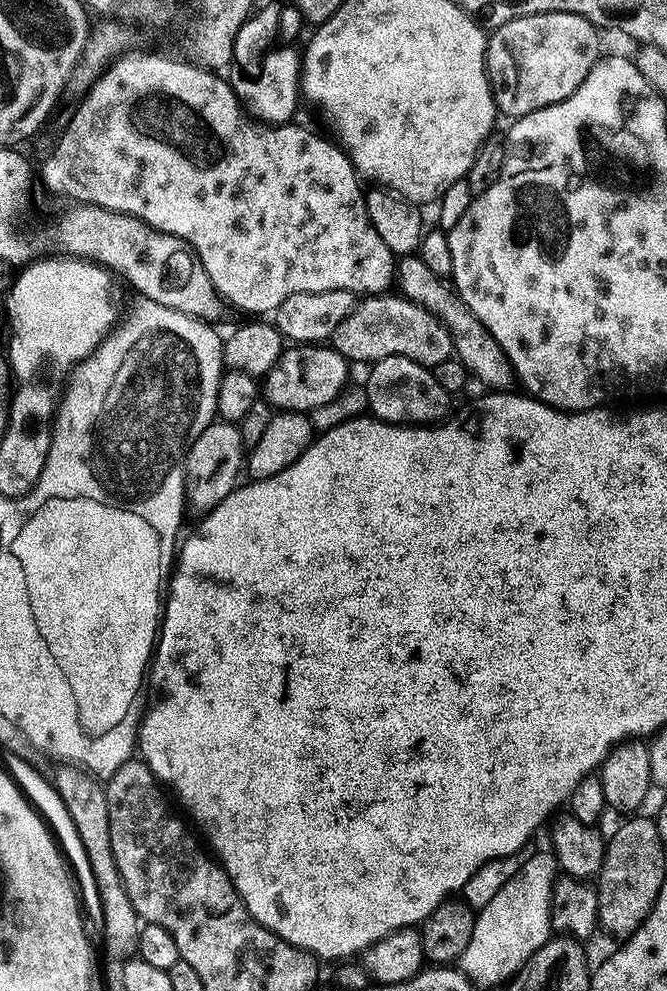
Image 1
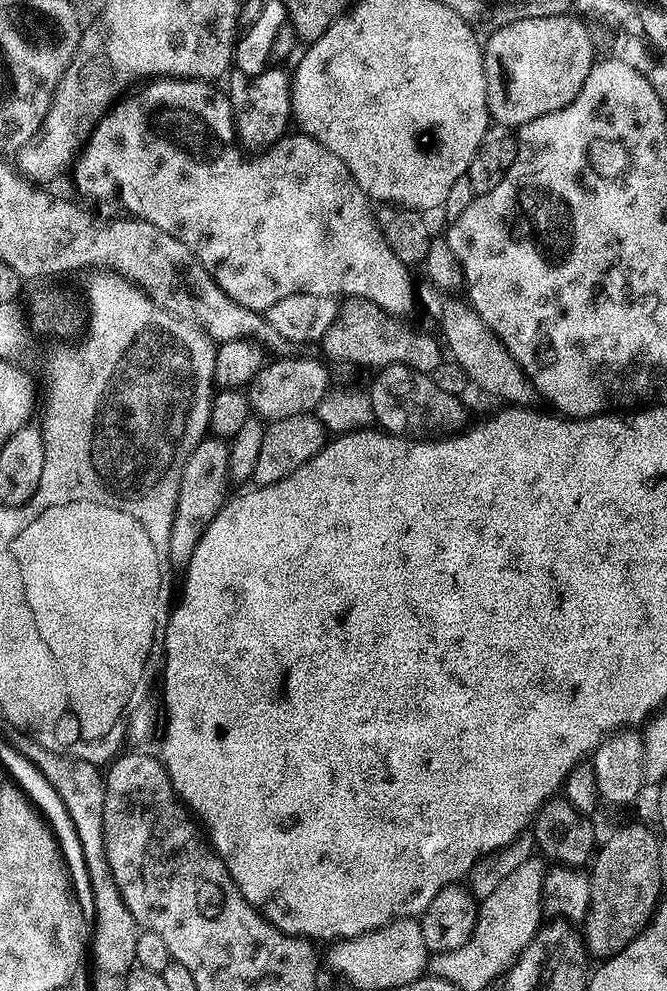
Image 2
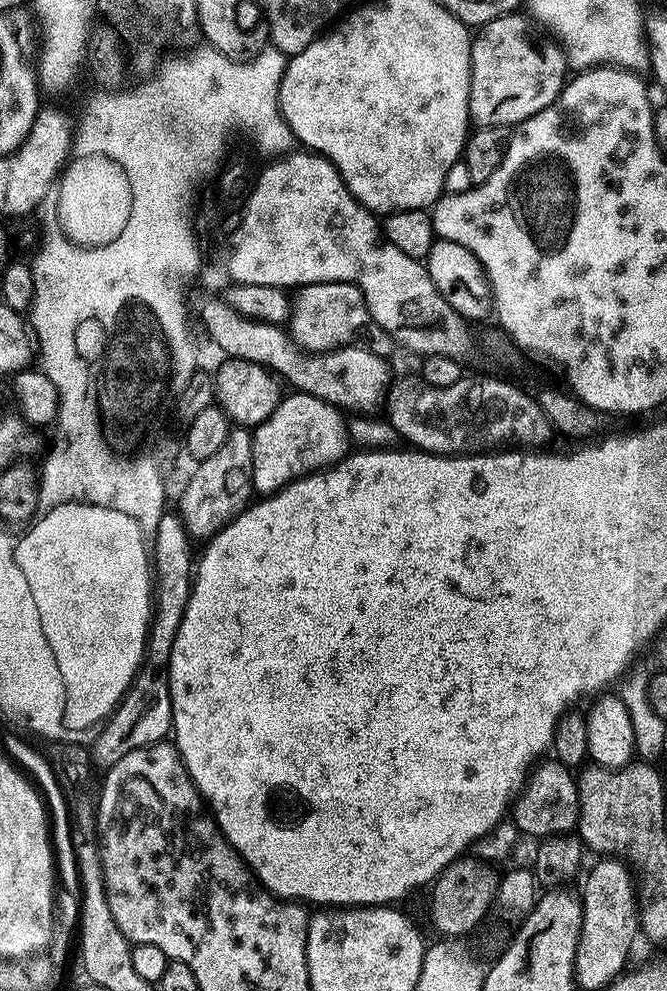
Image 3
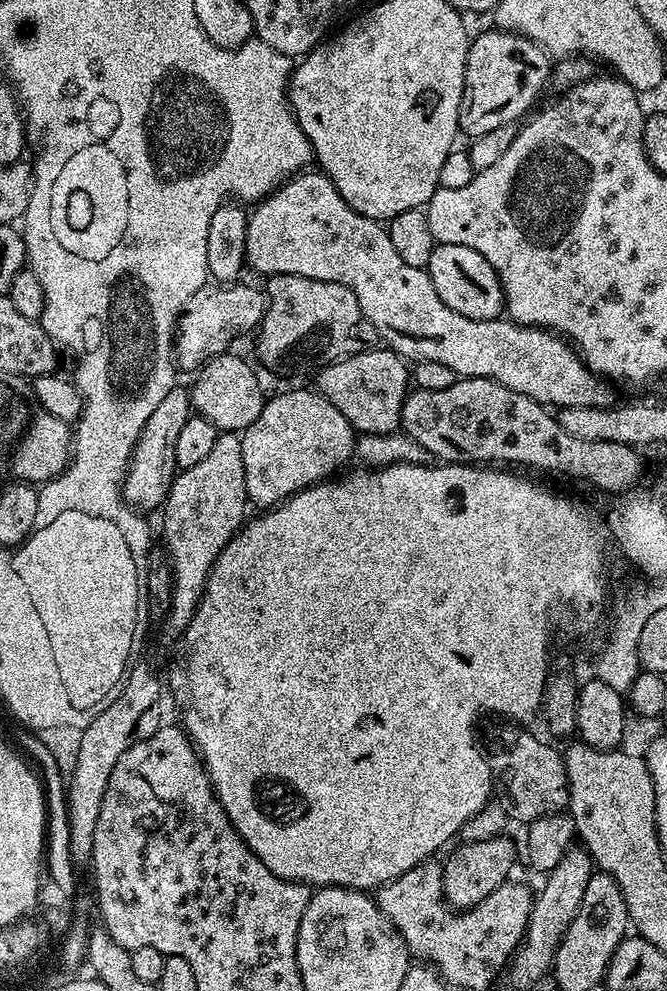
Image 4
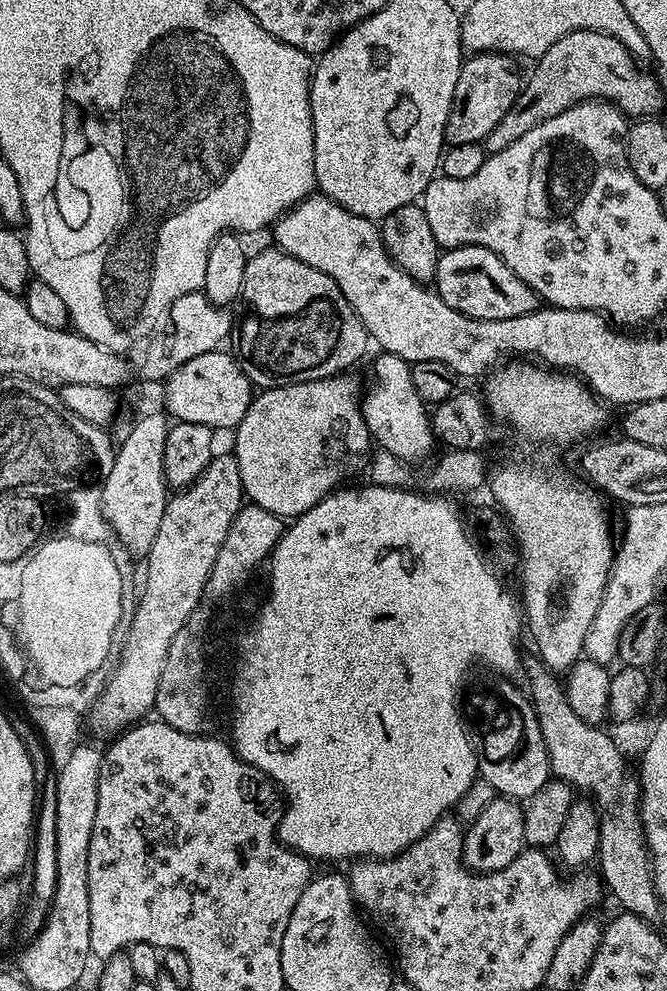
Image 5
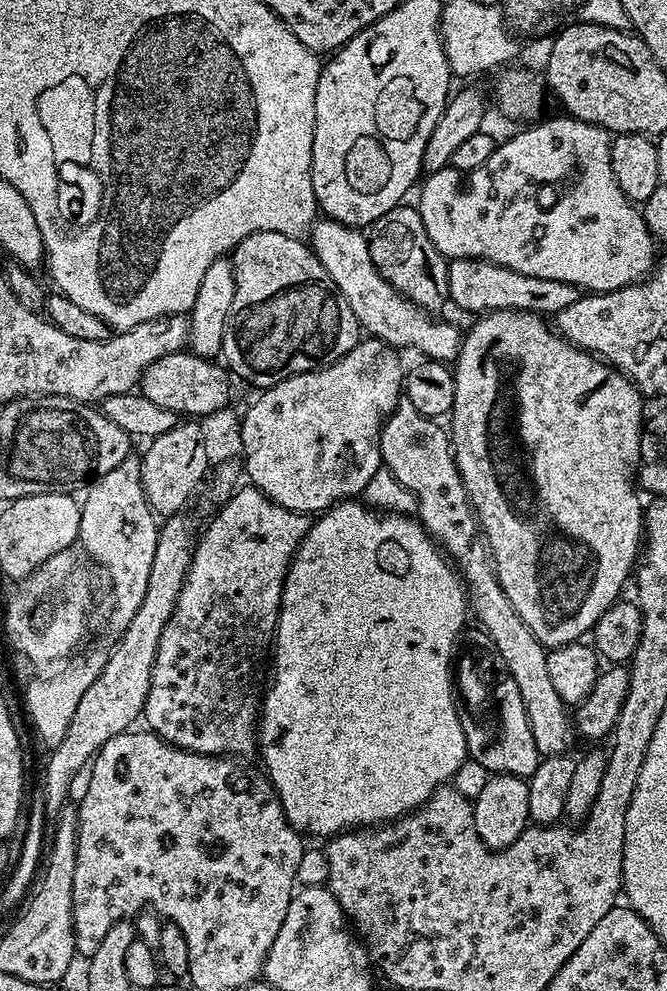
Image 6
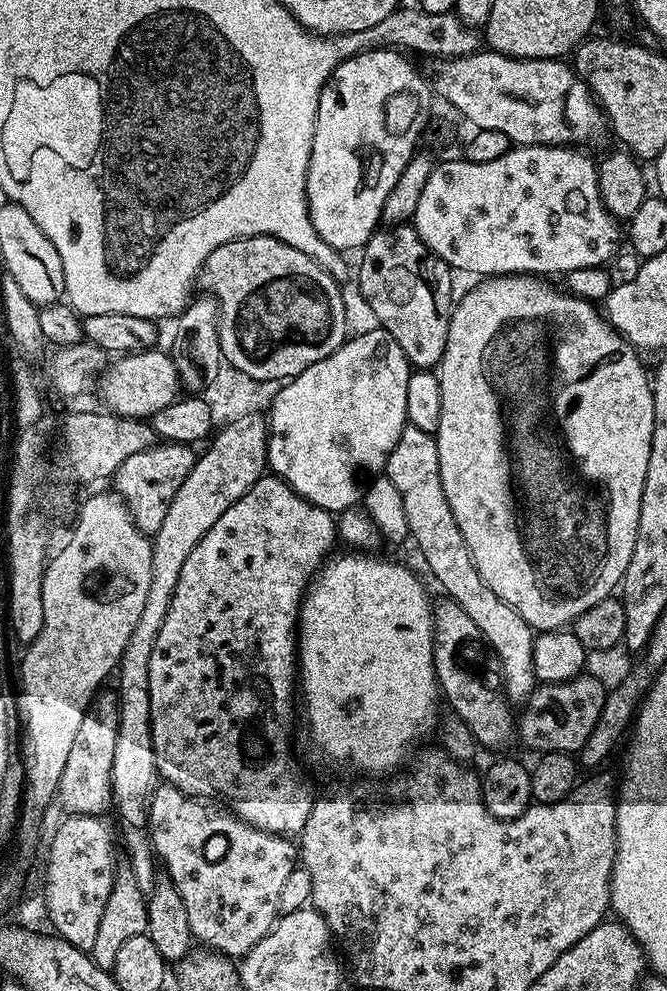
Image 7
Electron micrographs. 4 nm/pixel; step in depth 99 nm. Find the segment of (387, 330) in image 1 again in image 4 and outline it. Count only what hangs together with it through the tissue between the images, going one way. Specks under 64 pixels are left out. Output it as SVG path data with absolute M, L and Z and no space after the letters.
M282 274L267 277L266 295L268 309L258 329L260 341L256 352L268 368L312 368L319 370L359 352L368 352L377 347L378 337L374 326L365 322L358 298L346 286L334 282L311 280L305 276Z

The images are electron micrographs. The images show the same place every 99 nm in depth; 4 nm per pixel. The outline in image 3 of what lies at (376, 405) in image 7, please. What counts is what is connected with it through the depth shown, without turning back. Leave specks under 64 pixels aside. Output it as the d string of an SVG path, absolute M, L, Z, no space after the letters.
M305 392L291 395L281 401L270 418L255 425L252 432L252 487L260 494L277 492L298 476L335 464L350 448L348 425L341 409Z

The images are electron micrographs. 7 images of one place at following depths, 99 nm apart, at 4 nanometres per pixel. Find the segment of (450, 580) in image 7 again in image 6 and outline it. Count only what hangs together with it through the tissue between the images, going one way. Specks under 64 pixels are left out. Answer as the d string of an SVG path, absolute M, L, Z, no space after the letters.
M401 399L391 416L380 427L380 458L383 467L388 468L390 474L394 474L394 478L398 478L398 482L402 482L402 486L406 486L406 490L410 490L410 494L414 494L415 515L420 524L458 569L464 586L468 590L475 619L476 616L480 619L479 627L487 632L497 654L502 658L502 662L506 662L508 673L514 678L514 682L518 682L518 690L522 690L524 709L528 715L530 730L534 734L534 746L538 746L541 757L559 756L569 751L568 747L578 740L578 733L574 727L573 717L570 715L569 705L564 704L562 698L558 698L558 693L554 690L553 683L550 682L550 673L546 670L549 649L545 648L542 642L538 642L538 638L534 638L530 626L526 626L526 622L522 622L522 618L518 618L518 610L514 610L514 606L510 606L510 598L506 598L506 590L502 590L502 582L498 582L487 547L483 543L476 544L476 536L478 540L476 512L472 509L468 491L456 468L449 433L446 431L445 425L443 428L440 424L443 423L437 422L431 416L419 413L410 401Z

